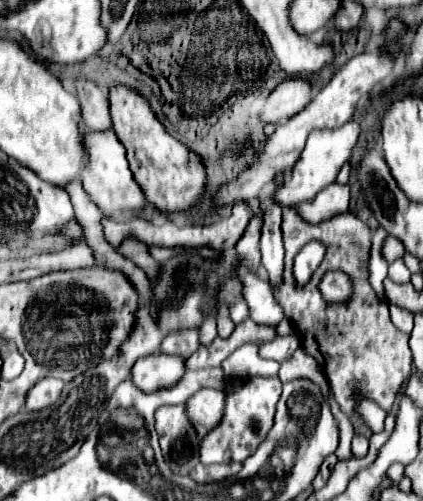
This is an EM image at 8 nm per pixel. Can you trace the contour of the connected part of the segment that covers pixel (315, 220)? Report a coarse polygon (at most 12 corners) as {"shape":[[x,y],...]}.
{"shape":[[332,183],[298,203],[304,221],[318,225],[348,211],[348,185]]}

